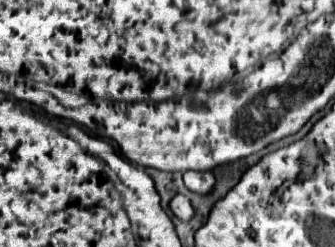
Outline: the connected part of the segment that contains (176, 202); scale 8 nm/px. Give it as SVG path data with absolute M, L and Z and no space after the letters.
M174 195L172 201L170 201L170 209L172 209L172 213L174 213L176 217L180 217L182 221L188 221L188 219L194 215L192 205L190 205L190 201L188 201L186 195Z

